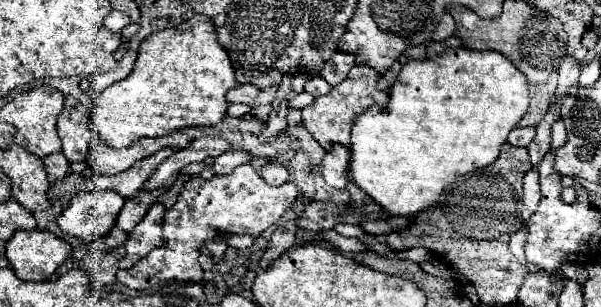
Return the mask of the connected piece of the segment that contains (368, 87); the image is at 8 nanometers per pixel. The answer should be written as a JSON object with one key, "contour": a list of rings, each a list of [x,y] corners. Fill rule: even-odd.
{"contour":[[[354,65],[348,73],[348,77],[336,85],[328,95],[316,97],[312,105],[302,109],[302,125],[312,133],[312,137],[328,151],[332,149],[332,145],[344,145],[350,147],[350,129],[356,121],[356,117],[360,113],[364,113],[368,107],[378,105],[378,107],[386,107],[388,103],[388,93],[378,91],[376,89],[376,81],[378,81],[378,73],[374,69],[370,69],[368,65]]]}

